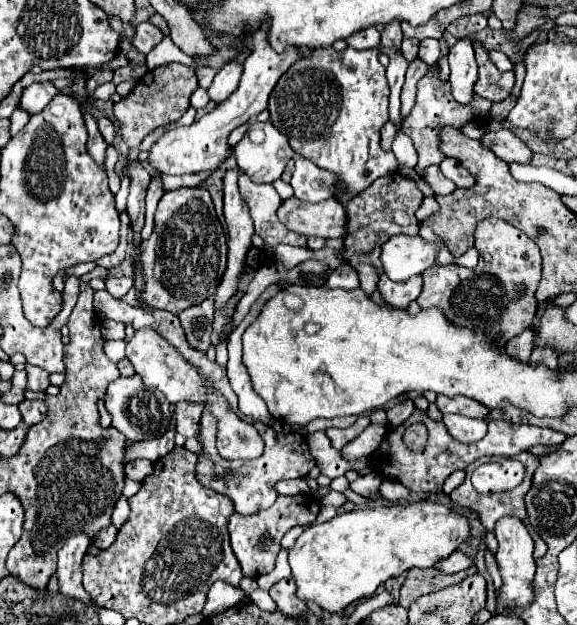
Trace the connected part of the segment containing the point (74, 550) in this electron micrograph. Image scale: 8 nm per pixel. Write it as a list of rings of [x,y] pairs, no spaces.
[[[75,534],[57,552],[57,576],[61,594],[67,598],[77,598],[83,602],[93,602],[81,586],[81,560],[91,544],[87,534]]]

